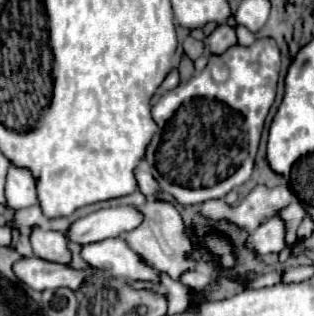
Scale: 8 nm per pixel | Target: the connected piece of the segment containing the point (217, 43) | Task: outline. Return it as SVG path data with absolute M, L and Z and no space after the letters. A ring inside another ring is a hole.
M222 24L206 38L206 46L210 48L210 54L224 54L234 44L236 44L236 32L228 24Z

